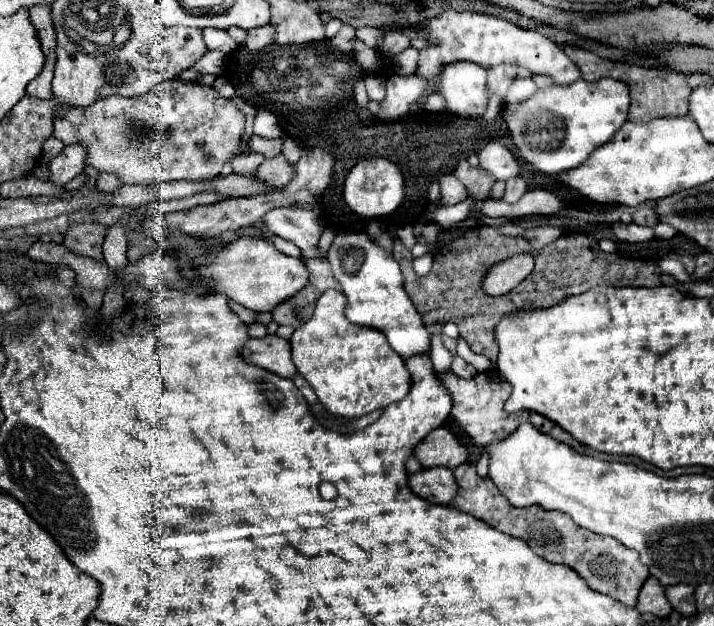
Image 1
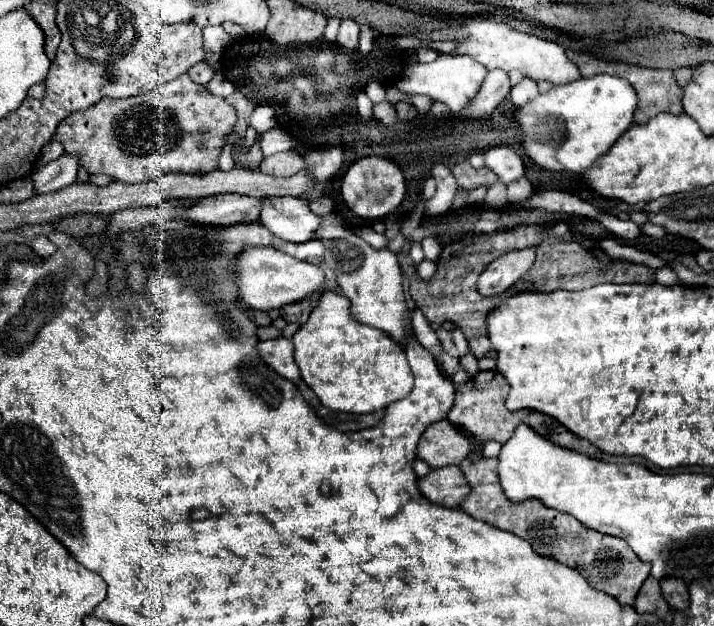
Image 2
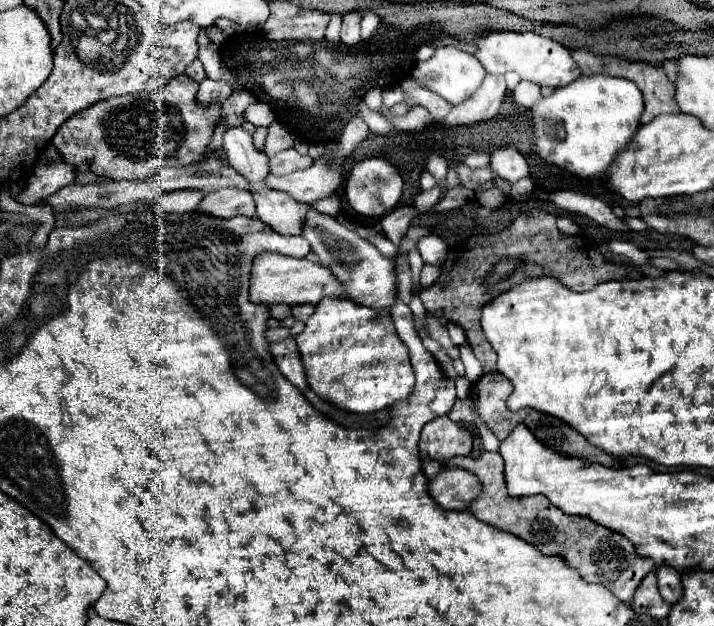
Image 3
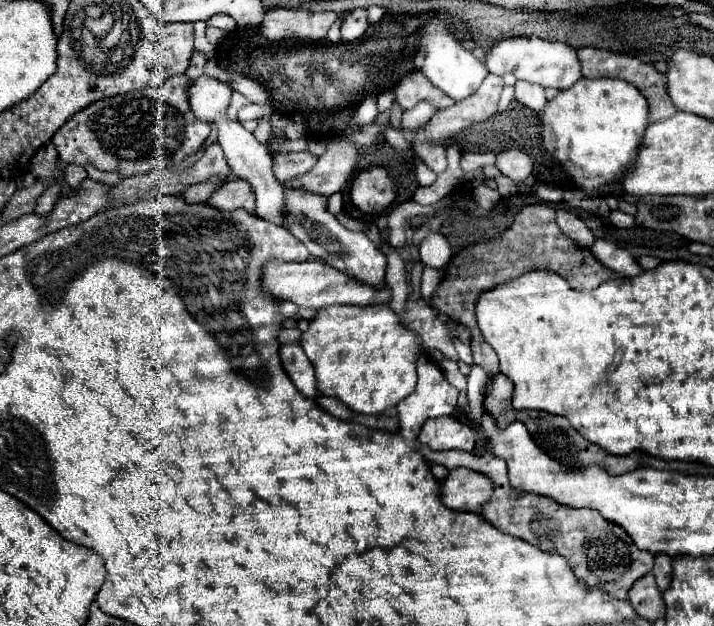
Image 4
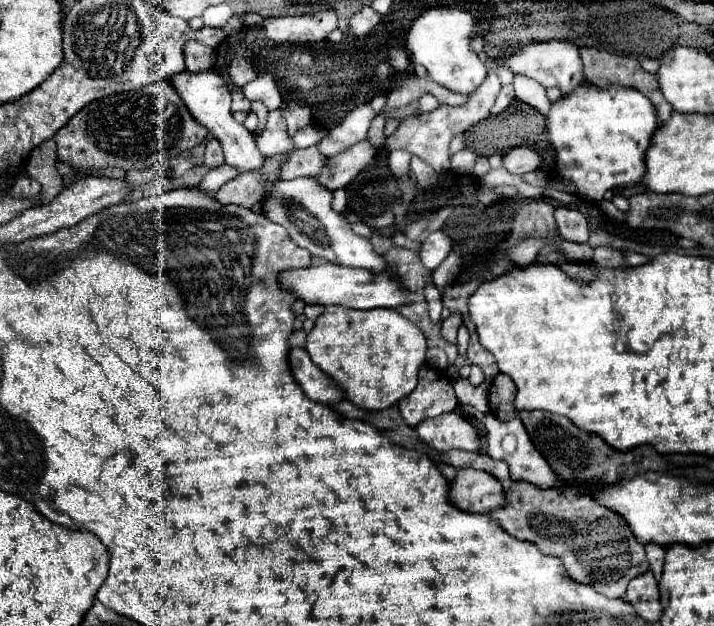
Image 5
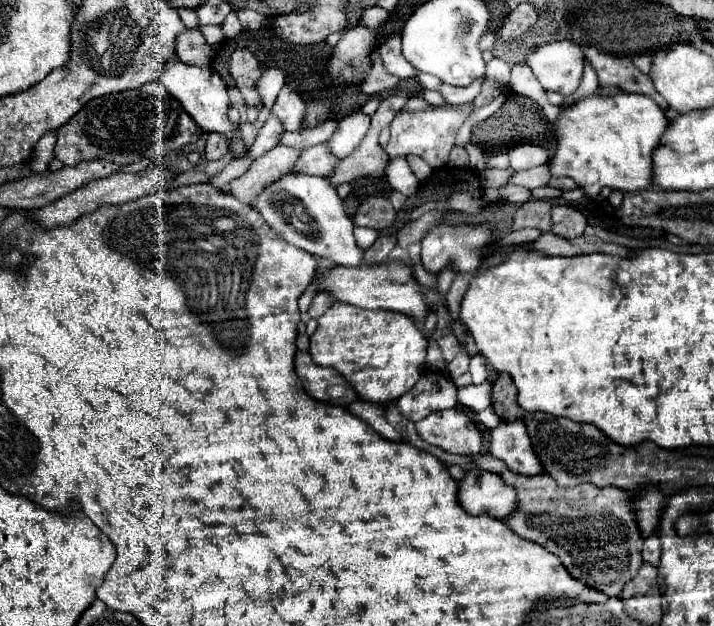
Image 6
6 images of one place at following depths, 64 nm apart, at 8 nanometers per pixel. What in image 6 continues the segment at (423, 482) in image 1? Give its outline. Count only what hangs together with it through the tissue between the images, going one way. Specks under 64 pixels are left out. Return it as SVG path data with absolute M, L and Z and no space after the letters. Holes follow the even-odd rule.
M466 470L464 480L458 482L458 502L468 514L486 514L502 520L514 510L516 490L492 472Z

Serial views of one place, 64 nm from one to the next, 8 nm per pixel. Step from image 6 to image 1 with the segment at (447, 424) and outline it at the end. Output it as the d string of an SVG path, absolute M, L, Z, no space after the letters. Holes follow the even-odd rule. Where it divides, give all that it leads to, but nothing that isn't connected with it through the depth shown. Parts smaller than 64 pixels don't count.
M440 426L418 442L418 446L414 448L414 456L424 468L444 466L456 470L460 464L466 462L468 452L448 428Z

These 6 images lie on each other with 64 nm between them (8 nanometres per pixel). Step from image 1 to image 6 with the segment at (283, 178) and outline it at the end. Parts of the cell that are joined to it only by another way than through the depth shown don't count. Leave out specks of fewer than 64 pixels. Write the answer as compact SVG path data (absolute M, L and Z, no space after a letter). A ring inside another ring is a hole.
M318 144L312 148L302 150L300 158L296 160L292 174L310 174L310 176L330 176L338 158L330 154L326 144Z

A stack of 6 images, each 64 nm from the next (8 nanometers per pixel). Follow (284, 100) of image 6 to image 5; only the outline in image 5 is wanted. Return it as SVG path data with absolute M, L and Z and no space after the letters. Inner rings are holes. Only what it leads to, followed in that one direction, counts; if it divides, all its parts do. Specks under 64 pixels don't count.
M284 102L280 106L284 118L286 118L288 134L292 136L296 130L300 130L304 124L310 124L312 122L312 114L308 108L296 104L296 102Z

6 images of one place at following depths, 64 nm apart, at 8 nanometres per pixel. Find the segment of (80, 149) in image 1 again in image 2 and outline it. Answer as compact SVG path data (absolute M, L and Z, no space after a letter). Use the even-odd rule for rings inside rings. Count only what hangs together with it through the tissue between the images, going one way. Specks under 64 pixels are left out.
M62 154L60 158L38 166L34 172L34 186L36 194L48 194L56 192L64 186L74 184L76 174L78 174L78 158L76 154Z

